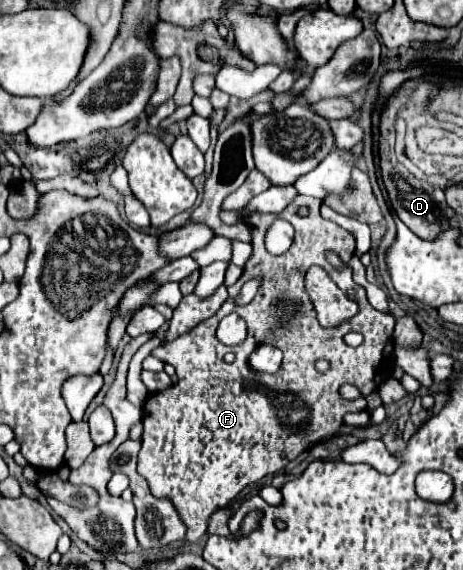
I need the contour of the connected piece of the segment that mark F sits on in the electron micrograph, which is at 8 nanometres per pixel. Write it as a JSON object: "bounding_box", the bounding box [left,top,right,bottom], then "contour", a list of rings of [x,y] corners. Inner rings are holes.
{"bounding_box":[138,196,394,542],"contour":[[[296,196],[278,216],[288,220],[296,230],[290,250],[272,256],[264,246],[266,230],[276,218],[274,214],[252,214],[244,218],[252,228],[254,252],[240,280],[228,286],[230,298],[212,318],[202,320],[194,330],[152,350],[152,356],[176,368],[180,380],[146,400],[138,472],[146,478],[156,498],[168,498],[178,508],[186,524],[188,542],[198,542],[206,534],[212,512],[224,508],[248,484],[282,470],[310,446],[332,438],[344,424],[348,412],[366,410],[366,396],[392,372],[394,316],[374,310],[364,296],[364,288],[354,284],[352,268],[348,266],[354,254],[354,236],[338,224],[324,220],[320,216],[320,200],[310,196]],[[302,204],[308,206],[308,216],[298,216],[296,210]],[[326,250],[334,250],[344,266],[332,266],[326,260]],[[256,276],[264,278],[262,288],[248,306],[238,308],[234,296],[238,296],[244,282]],[[354,300],[362,304],[360,312]],[[230,312],[244,318],[248,326],[248,336],[238,346],[226,346],[216,338],[218,322]],[[336,324],[338,328],[324,328]],[[348,332],[360,332],[364,342],[358,348],[350,348],[344,342],[344,334]],[[262,342],[274,344],[284,352],[282,368],[272,376],[254,374],[248,366],[250,352]],[[226,352],[236,354],[234,364],[224,362]],[[318,358],[330,362],[328,372],[314,370],[314,360]],[[346,382],[354,384],[362,396],[344,400],[338,390]]]}

